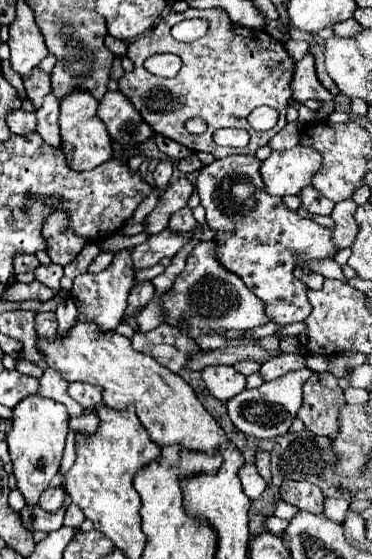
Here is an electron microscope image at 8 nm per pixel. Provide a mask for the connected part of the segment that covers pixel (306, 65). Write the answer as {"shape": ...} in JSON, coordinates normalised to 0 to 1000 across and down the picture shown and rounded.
{"shape":[[[823,95],[796,113],[796,131],[785,141],[785,177],[796,177],[801,184],[817,184],[828,177],[860,181],[860,195],[849,199],[849,220],[876,213],[898,199],[898,177],[892,177],[887,163],[876,163],[871,152],[849,138],[839,95]]]}

